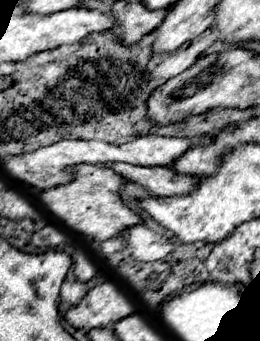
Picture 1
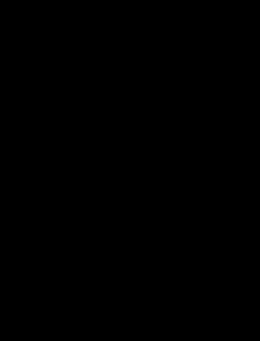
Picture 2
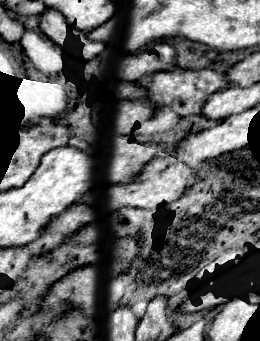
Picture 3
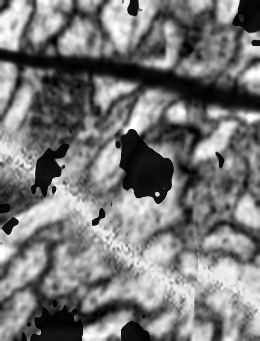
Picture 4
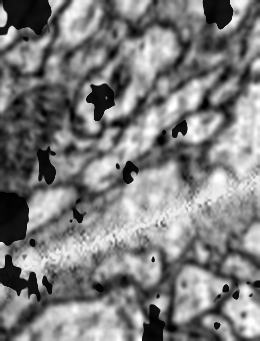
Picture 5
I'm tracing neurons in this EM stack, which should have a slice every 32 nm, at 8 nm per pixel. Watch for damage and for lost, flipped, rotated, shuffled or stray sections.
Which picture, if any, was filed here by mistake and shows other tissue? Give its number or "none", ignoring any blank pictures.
none

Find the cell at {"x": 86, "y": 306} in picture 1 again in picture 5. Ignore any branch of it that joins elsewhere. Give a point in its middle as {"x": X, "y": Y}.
{"x": 198, "y": 290}

